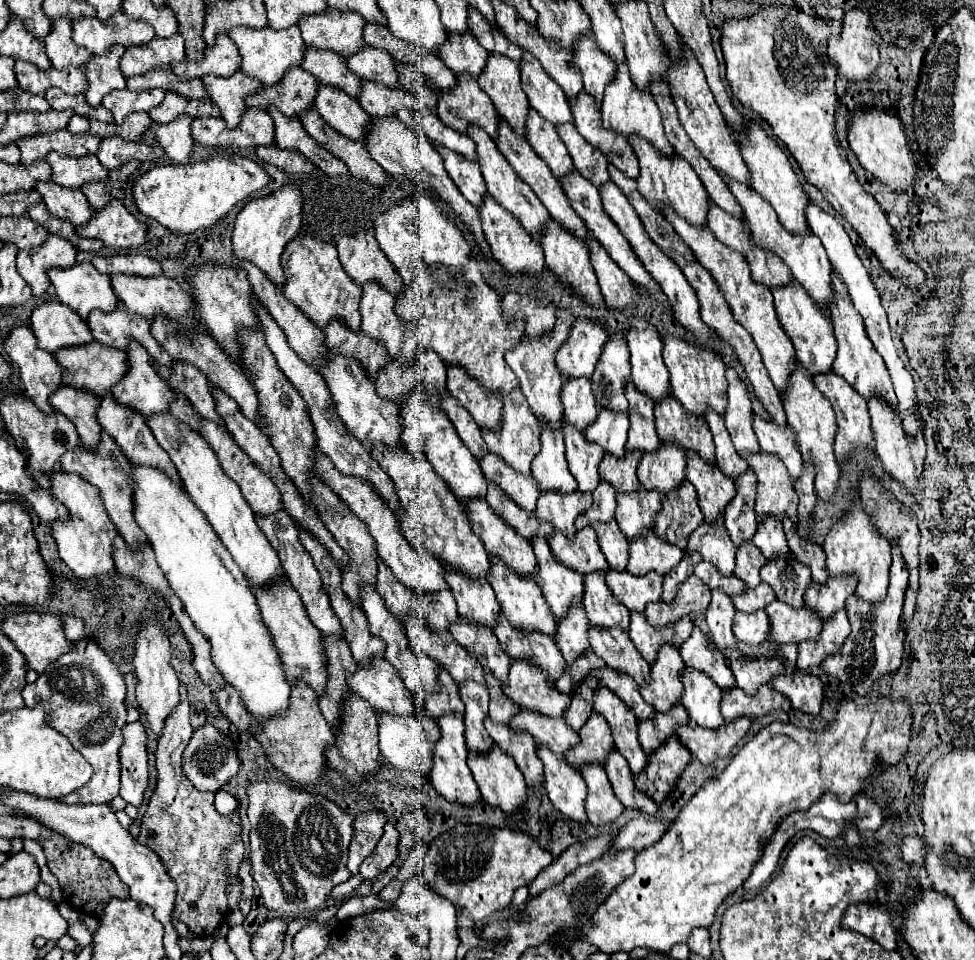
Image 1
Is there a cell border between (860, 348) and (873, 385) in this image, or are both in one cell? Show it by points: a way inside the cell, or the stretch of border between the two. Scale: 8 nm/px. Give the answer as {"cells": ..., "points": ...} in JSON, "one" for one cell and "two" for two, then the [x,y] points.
{"cells":"one","points":[[873,370]]}

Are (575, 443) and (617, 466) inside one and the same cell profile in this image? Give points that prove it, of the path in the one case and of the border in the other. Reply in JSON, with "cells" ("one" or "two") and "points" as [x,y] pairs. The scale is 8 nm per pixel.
{"cells":"two","points":[[601,480],[601,477],[598,473],[598,467],[600,466],[600,461],[602,460],[602,457],[605,455],[605,452]]}

